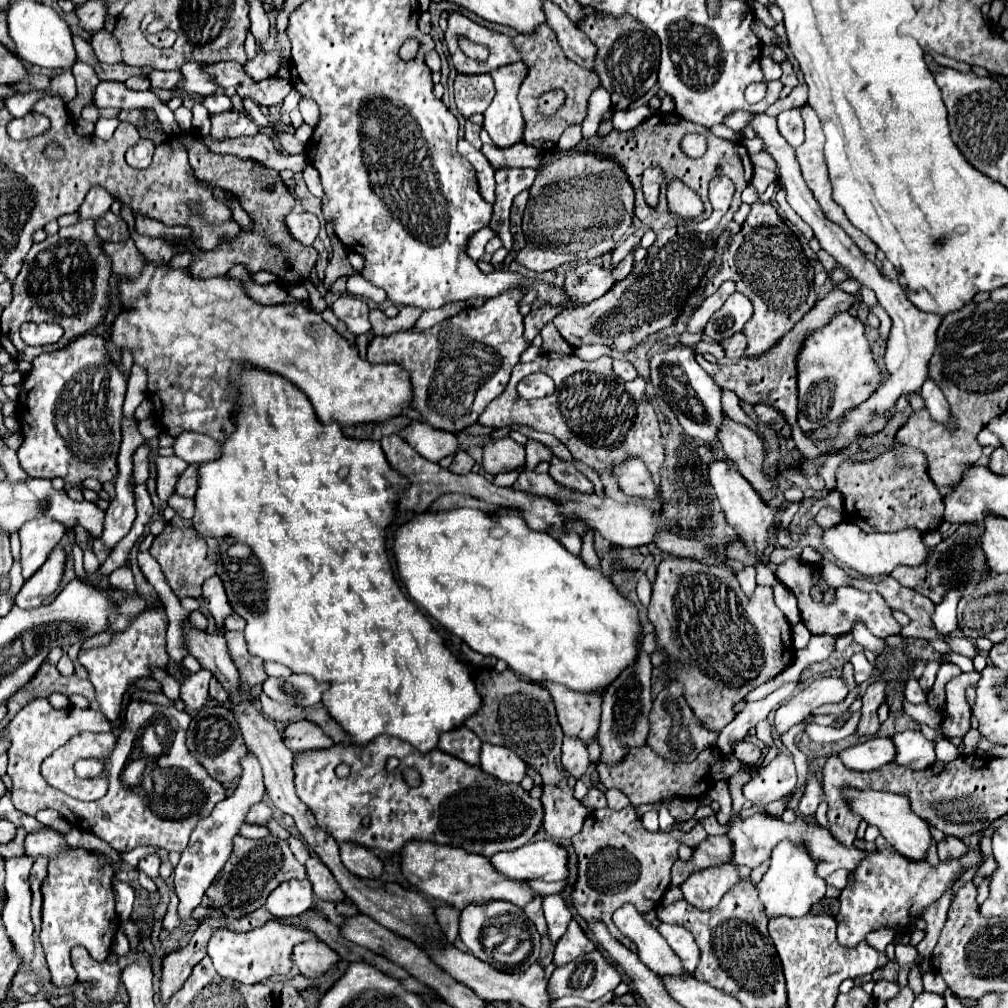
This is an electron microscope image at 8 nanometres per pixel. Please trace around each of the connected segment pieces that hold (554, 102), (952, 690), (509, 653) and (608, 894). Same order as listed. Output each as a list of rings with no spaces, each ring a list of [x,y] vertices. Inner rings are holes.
[[[546,92],[540,98],[540,102],[538,102],[540,104],[540,112],[550,116],[550,114],[554,114],[562,106],[562,102],[564,102],[564,92]]]
[[[978,672],[960,674],[946,684],[946,712],[944,734],[946,738],[964,736],[970,730],[970,706],[966,702],[966,688],[976,684],[980,678]]]
[[[452,510],[452,512],[422,512],[416,514],[408,524],[398,526],[396,530],[396,542],[394,542],[394,554],[400,570],[400,578],[410,594],[410,598],[422,606],[432,618],[436,618],[444,628],[448,628],[452,634],[462,638],[472,650],[500,658],[508,664],[510,670],[514,670],[518,676],[524,676],[532,682],[556,682],[564,684],[574,692],[582,694],[598,694],[606,692],[606,688],[614,682],[614,678],[620,676],[622,670],[632,666],[638,658],[640,650],[640,636],[642,636],[642,622],[638,618],[638,608],[614,586],[614,582],[596,568],[588,568],[580,556],[570,554],[554,536],[546,532],[538,532],[526,526],[526,522],[520,516],[504,514],[504,516],[490,516],[482,510]]]
[[[634,806],[622,810],[594,810],[584,828],[572,838],[578,854],[578,882],[572,902],[586,920],[604,920],[610,934],[622,942],[622,932],[614,926],[612,914],[622,904],[632,904],[640,914],[654,910],[670,886],[670,868],[678,860],[678,846],[684,834],[674,826],[672,832],[648,832],[636,818]]]

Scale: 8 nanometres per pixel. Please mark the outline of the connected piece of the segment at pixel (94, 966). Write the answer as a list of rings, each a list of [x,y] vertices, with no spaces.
[[[72,948],[72,964],[80,982],[92,984],[88,996],[96,1002],[112,1002],[118,992],[118,964],[94,960],[86,948]]]

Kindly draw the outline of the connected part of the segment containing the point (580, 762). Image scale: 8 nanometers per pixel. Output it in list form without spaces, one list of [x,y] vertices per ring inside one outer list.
[[[566,736],[564,746],[562,746],[562,766],[570,776],[580,780],[586,774],[588,766],[590,766],[586,746],[582,742],[572,740],[572,738]]]

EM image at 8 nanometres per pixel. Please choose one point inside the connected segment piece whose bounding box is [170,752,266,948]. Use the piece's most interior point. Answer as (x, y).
(210, 845)

